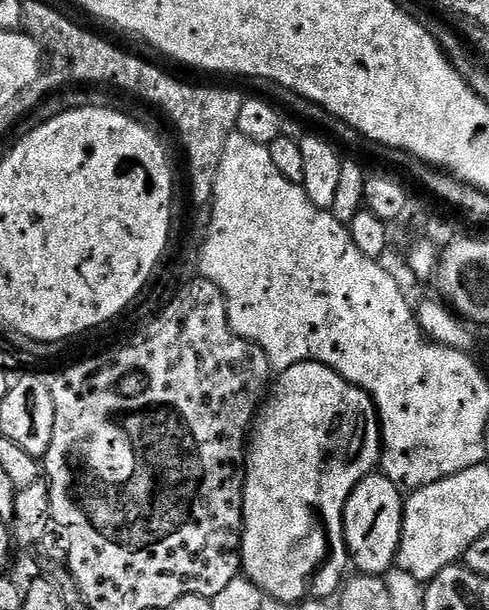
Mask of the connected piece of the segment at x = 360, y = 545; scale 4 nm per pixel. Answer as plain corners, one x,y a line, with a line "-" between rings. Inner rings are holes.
373,471
356,485
344,508
344,541
348,544
348,555
353,566
357,565
360,573
373,575
387,574
388,568
396,565
396,552
400,549
402,523
404,522
404,503
406,497
400,486
395,485
383,472

